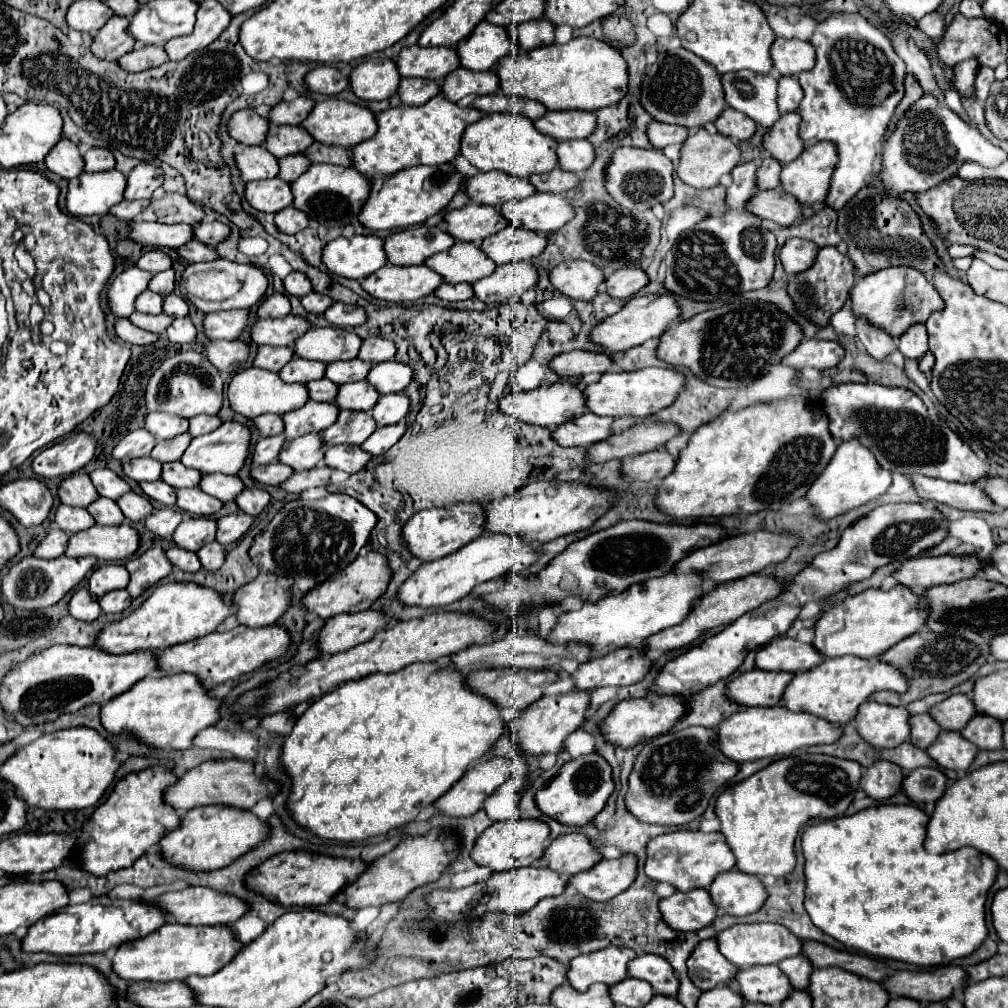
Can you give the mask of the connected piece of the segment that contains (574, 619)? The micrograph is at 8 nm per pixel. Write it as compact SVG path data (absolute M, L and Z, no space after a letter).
M664 574L662 578L652 578L640 584L634 584L632 588L624 590L616 596L604 596L598 602L584 602L580 610L570 610L558 616L556 626L546 636L552 644L568 644L568 642L582 642L590 644L592 658L600 656L608 646L632 646L644 642L648 636L680 624L688 612L692 610L692 604L700 594L704 594L704 584L700 584L700 576L696 574Z

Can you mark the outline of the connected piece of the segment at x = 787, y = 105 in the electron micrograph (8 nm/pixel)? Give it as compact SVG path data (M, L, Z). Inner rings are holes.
M782 76L778 82L778 106L780 106L780 114L788 114L788 112L796 112L798 104L802 100L802 88L798 84L798 80L794 76Z

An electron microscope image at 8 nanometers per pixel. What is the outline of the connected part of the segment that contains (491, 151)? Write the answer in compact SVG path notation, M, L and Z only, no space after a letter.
M486 114L478 122L470 124L462 134L460 154L470 160L478 170L502 170L516 178L528 178L530 174L550 172L556 168L556 146L558 142L550 136L542 136L536 132L534 124L524 116L506 114Z

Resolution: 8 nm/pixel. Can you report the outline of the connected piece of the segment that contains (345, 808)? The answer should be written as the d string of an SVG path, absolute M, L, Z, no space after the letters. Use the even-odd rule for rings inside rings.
M416 662L416 664L410 664L392 674L378 672L378 674L370 674L366 678L354 680L354 682L344 682L342 686L324 694L322 698L314 700L308 706L308 710L296 720L290 736L282 744L280 764L282 764L282 772L290 778L290 794L286 798L288 814L298 826L314 832L322 840L350 844L350 842L362 842L372 836L386 834L392 828L400 828L404 824L412 822L424 806L434 804L444 792L448 792L460 780L460 776L466 772L468 764L482 758L492 748L492 744L502 736L502 732L504 732L504 720L502 720L498 708L490 700L484 700L484 696L476 696L474 692L468 692L468 688L464 684L464 676L452 672L448 666L438 668L438 664L434 664L434 662L428 662L428 664Z

